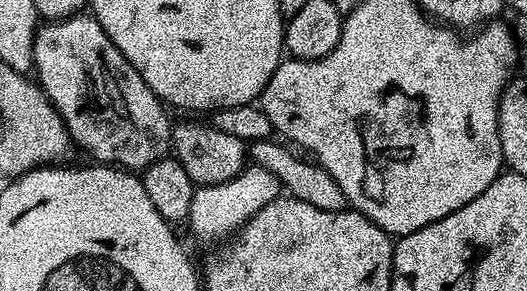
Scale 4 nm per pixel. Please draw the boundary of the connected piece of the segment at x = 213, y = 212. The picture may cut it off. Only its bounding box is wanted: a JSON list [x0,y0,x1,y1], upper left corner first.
[186,164,281,242]

